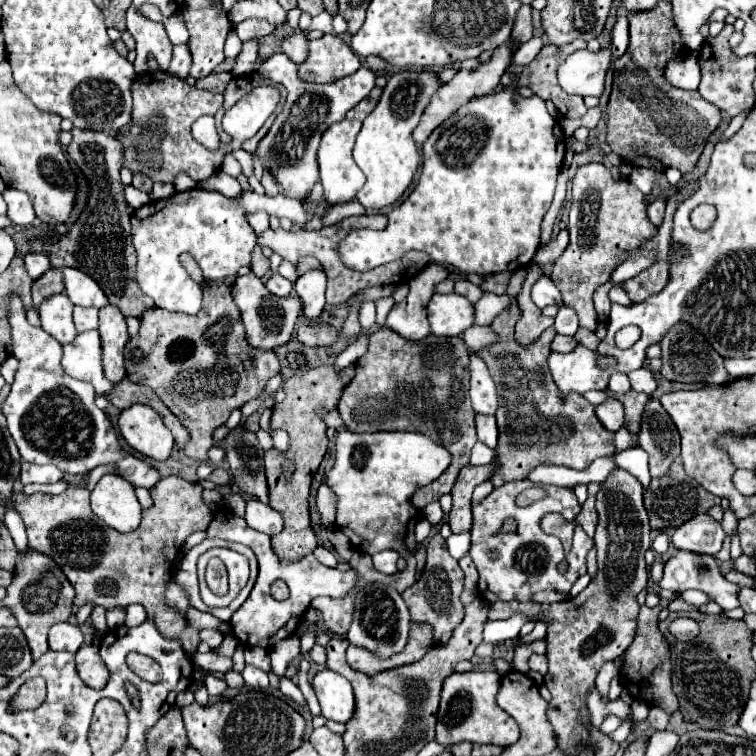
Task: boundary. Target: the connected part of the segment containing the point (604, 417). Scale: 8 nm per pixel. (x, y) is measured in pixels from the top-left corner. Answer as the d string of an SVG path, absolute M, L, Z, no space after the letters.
M608 399L596 405L596 417L608 431L618 431L624 421L624 407L618 399Z

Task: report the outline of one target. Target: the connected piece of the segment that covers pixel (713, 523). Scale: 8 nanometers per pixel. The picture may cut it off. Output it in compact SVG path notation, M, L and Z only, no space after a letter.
M708 513L692 517L672 535L672 543L676 545L676 549L708 555L716 555L722 547L722 541L724 541L722 525Z

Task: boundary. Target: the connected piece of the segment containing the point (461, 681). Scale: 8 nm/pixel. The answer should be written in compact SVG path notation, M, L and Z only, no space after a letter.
M498 671L452 673L442 685L442 701L440 701L438 723L436 723L436 741L444 747L450 747L460 741L490 743L500 747L508 747L516 743L520 731L516 721L496 703L498 689L500 689Z

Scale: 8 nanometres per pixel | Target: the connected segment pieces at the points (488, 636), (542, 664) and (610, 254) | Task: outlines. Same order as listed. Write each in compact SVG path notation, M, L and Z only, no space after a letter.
M516 614L504 621L488 621L484 627L484 643L498 643L498 641L510 641L516 639L520 633L520 627L526 622L534 621L524 614Z
M532 655L528 659L528 665L530 665L532 671L538 671L538 673L544 675L546 669L548 669L548 659L546 659L546 655Z
M586 163L578 167L576 177L572 179L572 207L568 213L568 231L570 231L570 245L564 251L564 255L554 263L550 279L556 283L558 291L562 293L566 307L572 307L576 311L580 325L594 331L598 319L596 319L596 311L592 305L592 293L596 291L600 283L606 283L610 279L610 273L618 265L616 257L640 247L648 237L656 233L656 227L646 219L644 195L636 191L636 187L632 187L630 181L626 179L616 181L610 169L606 169L602 163Z

